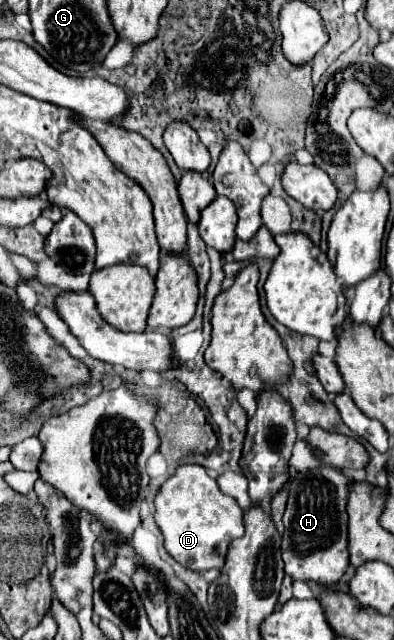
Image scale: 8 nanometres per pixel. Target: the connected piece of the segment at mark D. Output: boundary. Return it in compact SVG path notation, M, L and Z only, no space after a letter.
M180 465L176 469L176 473L164 481L164 485L160 487L156 499L154 499L154 505L156 505L156 513L154 513L154 519L156 519L156 525L160 527L162 535L164 535L164 547L166 551L184 567L192 569L192 571L208 571L212 567L216 569L222 569L224 565L224 559L226 559L226 551L228 551L228 545L234 541L234 539L240 539L244 535L244 513L238 505L238 501L230 495L224 495L216 483L216 479L212 479L206 469L202 465Z

